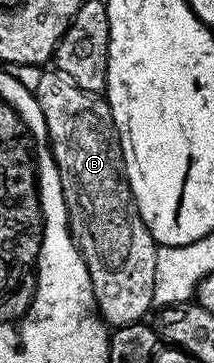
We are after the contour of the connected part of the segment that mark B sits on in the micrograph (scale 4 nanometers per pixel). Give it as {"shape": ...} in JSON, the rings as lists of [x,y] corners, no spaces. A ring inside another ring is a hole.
{"shape":[[[50,71],[40,74],[33,91],[45,114],[47,143],[61,174],[71,237],[89,270],[103,321],[112,329],[138,324],[153,308],[157,245],[135,205],[111,107],[100,93],[81,90],[69,74]]]}

